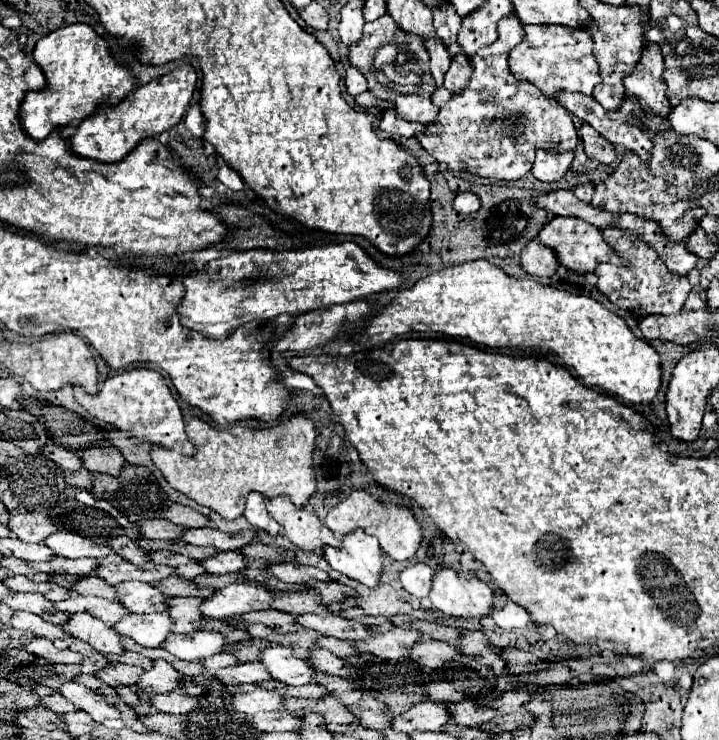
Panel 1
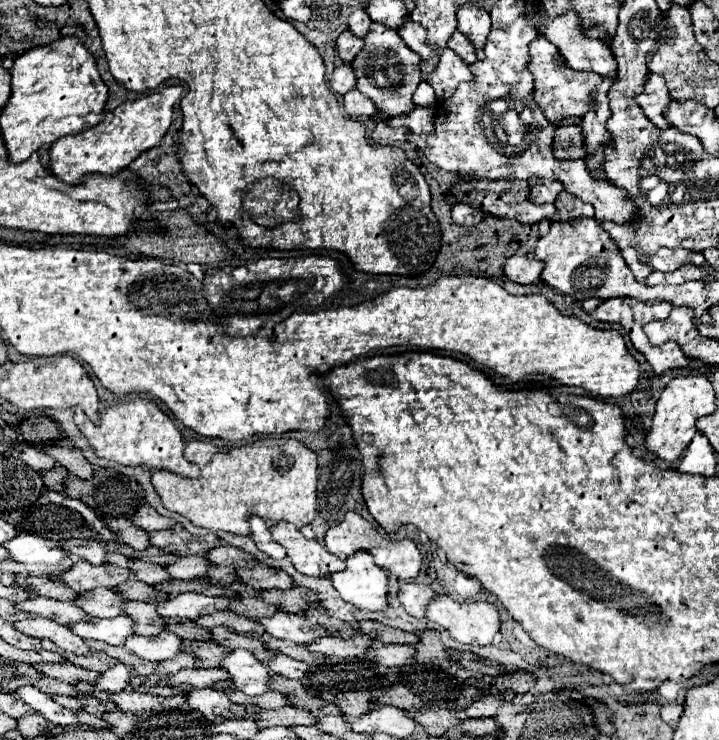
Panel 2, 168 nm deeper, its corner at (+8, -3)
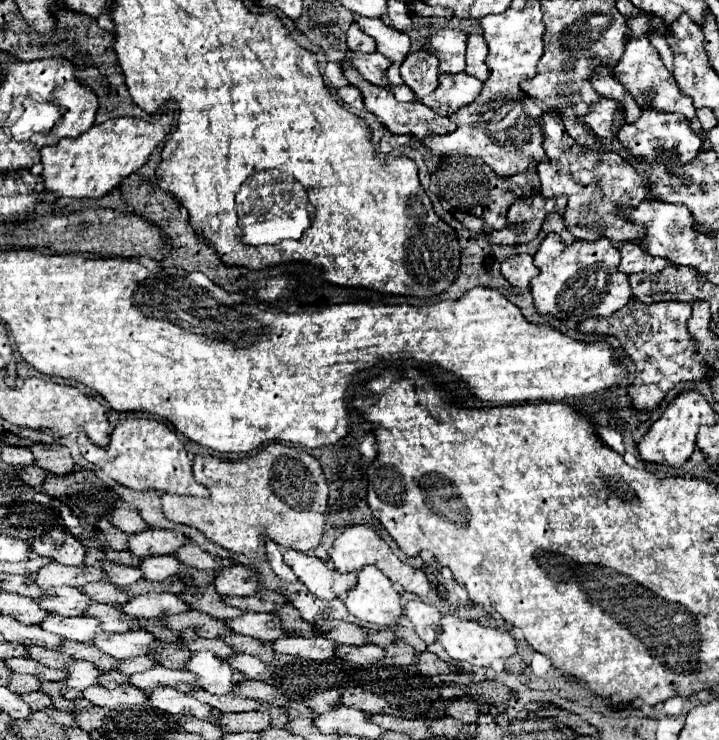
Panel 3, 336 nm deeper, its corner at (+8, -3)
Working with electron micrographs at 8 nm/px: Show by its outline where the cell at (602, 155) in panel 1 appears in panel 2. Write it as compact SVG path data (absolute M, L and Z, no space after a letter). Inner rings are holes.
M576 124L558 126L554 134L554 156L562 158L566 154L572 158L584 156L584 148L580 148L580 126ZM572 144L576 144L576 148L572 148Z

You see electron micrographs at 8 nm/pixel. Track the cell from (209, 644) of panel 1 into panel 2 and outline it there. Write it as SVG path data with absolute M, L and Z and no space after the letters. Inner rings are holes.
M160 632L156 636L130 636L126 638L124 648L138 658L158 662L180 654L180 638L172 632Z

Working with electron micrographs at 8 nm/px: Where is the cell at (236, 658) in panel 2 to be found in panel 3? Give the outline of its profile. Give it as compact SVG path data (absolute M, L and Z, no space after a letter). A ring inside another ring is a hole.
M196 652L186 662L186 668L200 676L198 686L208 690L210 694L228 696L236 690L236 670L212 652Z

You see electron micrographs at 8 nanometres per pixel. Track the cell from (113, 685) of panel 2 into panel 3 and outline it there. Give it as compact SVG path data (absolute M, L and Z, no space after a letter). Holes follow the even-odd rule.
M76 660L70 668L66 668L66 672L70 674L66 680L66 686L72 690L80 690L80 692L98 684L100 676L104 674L98 666L94 666L92 662L84 662L84 660Z

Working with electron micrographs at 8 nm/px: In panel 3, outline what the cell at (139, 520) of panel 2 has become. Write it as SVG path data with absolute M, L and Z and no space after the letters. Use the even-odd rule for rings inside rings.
M116 508L110 516L110 522L128 534L136 534L148 528L148 524L142 520L138 510L134 508Z

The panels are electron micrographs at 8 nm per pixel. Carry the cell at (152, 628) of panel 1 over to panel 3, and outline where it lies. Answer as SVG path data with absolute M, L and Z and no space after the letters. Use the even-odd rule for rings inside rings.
M50 614L40 624L44 630L54 632L62 636L64 640L76 640L76 642L92 642L92 636L100 630L100 622L92 620L92 616L76 616L76 618L64 618Z

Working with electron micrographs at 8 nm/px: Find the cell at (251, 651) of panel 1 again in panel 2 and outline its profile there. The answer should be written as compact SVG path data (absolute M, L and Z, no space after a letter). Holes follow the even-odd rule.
M184 640L184 652L198 658L200 668L210 668L218 666L218 662L226 656L226 650L214 642L194 642L194 640Z

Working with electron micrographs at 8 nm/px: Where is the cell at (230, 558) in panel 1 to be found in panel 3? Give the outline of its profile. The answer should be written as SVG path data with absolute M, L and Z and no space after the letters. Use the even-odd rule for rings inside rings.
M170 554L170 556L150 556L140 564L140 568L142 568L144 578L164 580L164 578L176 576L178 570L182 568L182 562L174 554Z

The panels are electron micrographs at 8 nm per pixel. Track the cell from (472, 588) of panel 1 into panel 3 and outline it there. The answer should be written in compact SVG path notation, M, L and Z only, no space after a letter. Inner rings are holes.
M452 614L442 616L438 642L446 648L446 652L454 660L466 660L466 662L472 662L476 666L490 666L496 658L506 658L506 656L512 656L516 652L516 642L506 630L482 626L478 620L460 620Z

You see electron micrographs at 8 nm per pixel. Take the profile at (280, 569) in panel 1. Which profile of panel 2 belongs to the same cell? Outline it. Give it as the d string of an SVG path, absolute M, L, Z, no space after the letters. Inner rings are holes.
M254 564L252 568L240 566L240 568L236 568L236 574L238 574L240 582L244 582L246 586L250 586L254 590L270 590L270 588L288 590L294 586L292 578L288 574L284 574L282 570L266 568L264 564Z

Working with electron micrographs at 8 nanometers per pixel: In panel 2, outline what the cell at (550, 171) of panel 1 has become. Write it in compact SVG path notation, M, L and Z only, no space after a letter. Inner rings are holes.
M530 180L532 192L530 192L530 200L534 204L546 204L546 202L554 202L556 196L564 190L564 186L556 180Z

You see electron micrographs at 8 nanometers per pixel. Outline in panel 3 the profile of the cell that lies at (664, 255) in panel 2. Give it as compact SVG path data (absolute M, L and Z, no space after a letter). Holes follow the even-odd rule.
M632 242L622 244L620 254L622 254L620 270L626 274L636 274L636 272L656 274L666 266L674 266L670 260L664 260L662 256L650 256L646 250L642 250L638 244L632 244Z

